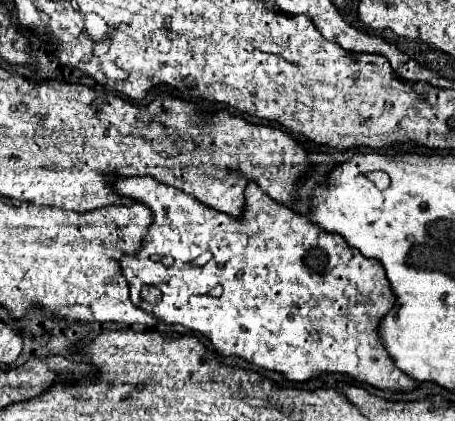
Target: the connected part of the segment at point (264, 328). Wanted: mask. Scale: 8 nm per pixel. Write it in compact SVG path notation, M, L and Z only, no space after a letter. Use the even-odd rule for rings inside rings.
M105 173L105 181L115 189L117 195L129 197L129 199L133 199L137 203L143 203L145 207L151 209L151 215L153 215L153 223L147 229L147 235L145 235L145 239L141 243L141 249L137 253L123 255L119 259L121 271L123 271L127 283L131 285L131 303L135 307L155 315L163 323L179 323L179 325L183 325L183 327L187 327L191 331L197 331L197 333L209 337L211 343L215 345L215 349L221 355L243 357L243 359L247 359L249 363L253 363L257 367L283 373L289 381L309 381L309 379L319 377L323 373L345 373L345 375L353 377L355 381L363 381L363 383L369 383L373 387L389 389L389 391L395 391L395 389L409 391L409 389L417 387L415 379L411 379L409 375L401 373L401 369L397 369L393 365L391 357L385 355L381 339L377 337L377 325L379 325L381 317L393 307L393 293L389 289L389 283L387 283L387 277L385 277L385 269L377 259L367 259L355 247L349 247L341 235L327 233L319 225L311 223L307 217L303 217L303 215L295 213L293 209L273 201L267 193L263 193L259 189L259 185L255 181L249 181L247 187L245 187L245 207L243 207L243 215L241 217L231 217L231 215L227 215L223 211L211 209L207 205L201 205L201 201L197 201L195 197L191 197L191 195L187 195L183 191L177 191L173 187L161 185L153 177L147 177L147 175L143 175L143 177L117 177L113 173ZM205 251L211 251L213 259L209 263L205 263L205 265L195 265L195 259Z

